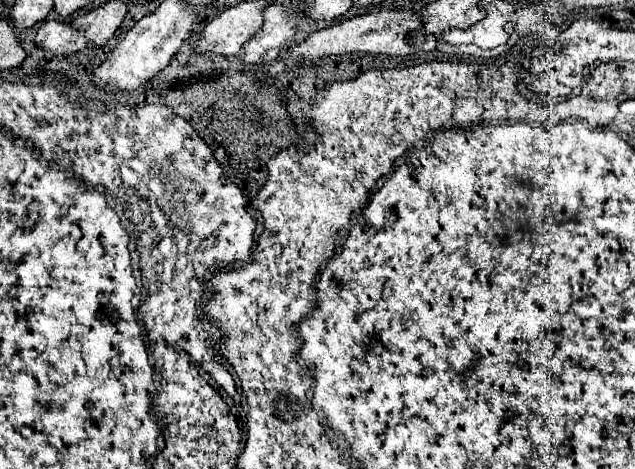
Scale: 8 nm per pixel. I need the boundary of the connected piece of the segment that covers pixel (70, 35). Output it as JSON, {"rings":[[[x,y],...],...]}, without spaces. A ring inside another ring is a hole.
{"rings":[[[55,19],[43,21],[37,33],[39,35],[35,37],[35,45],[55,55],[71,55],[75,51],[81,51],[87,45],[83,33],[73,31],[69,23],[59,23]]]}

